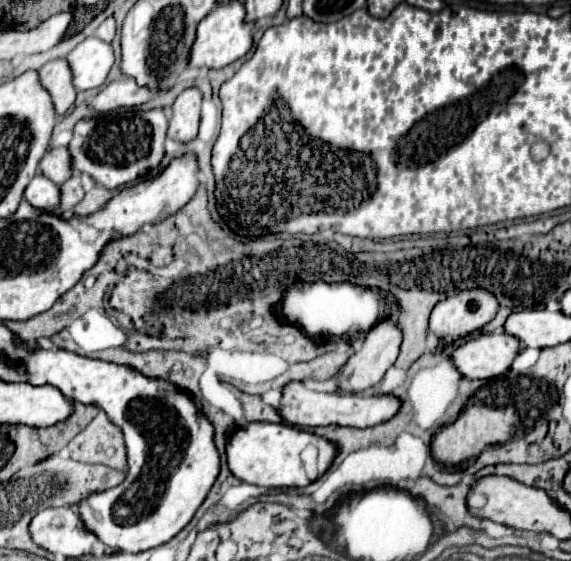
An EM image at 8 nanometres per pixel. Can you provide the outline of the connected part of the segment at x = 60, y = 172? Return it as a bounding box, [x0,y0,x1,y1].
[41,147,73,185]

